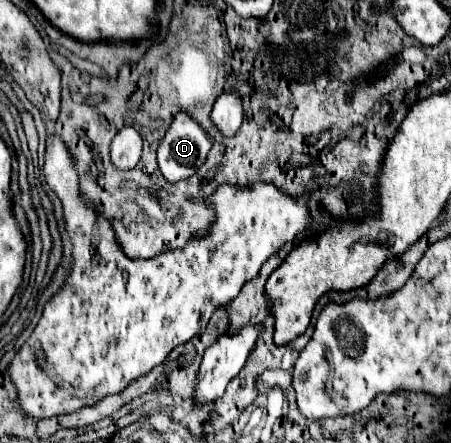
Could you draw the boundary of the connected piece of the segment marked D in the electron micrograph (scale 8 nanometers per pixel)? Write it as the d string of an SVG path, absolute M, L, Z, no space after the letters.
M178 112L158 146L158 166L168 182L192 176L206 160L212 140L184 112Z

